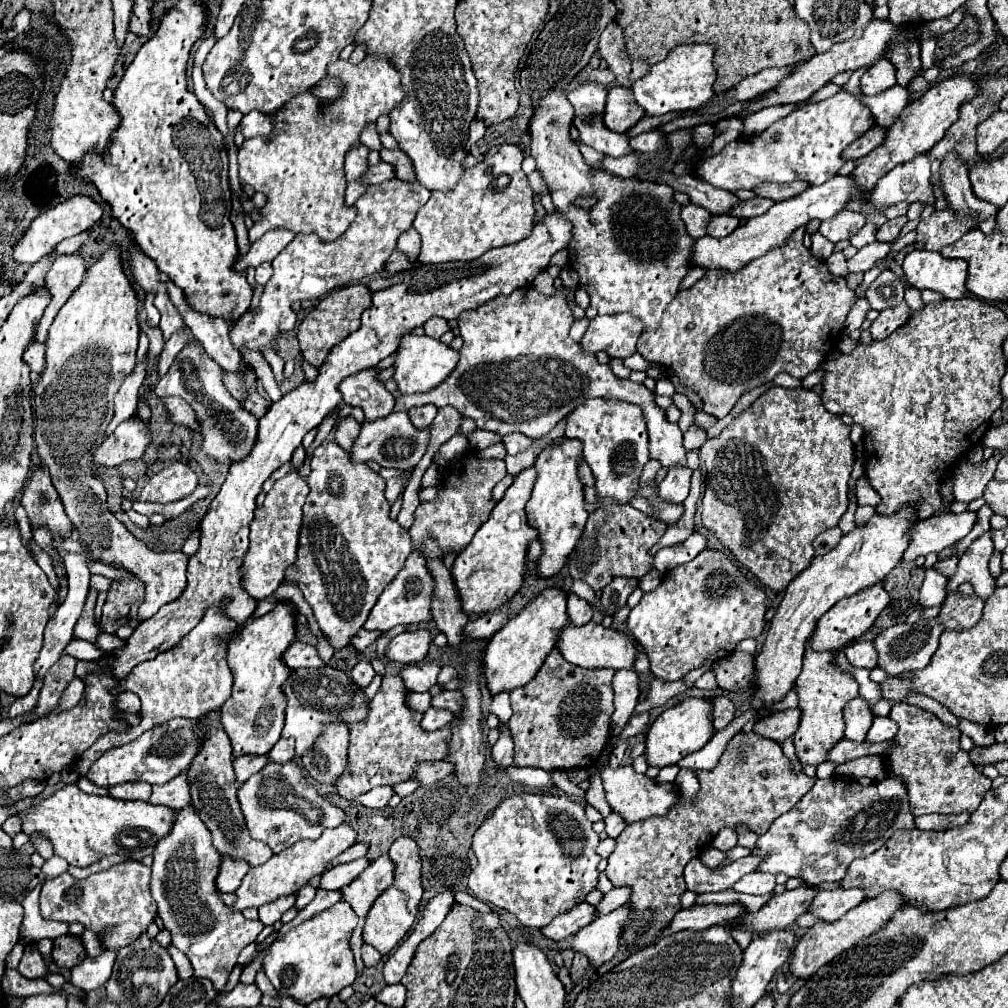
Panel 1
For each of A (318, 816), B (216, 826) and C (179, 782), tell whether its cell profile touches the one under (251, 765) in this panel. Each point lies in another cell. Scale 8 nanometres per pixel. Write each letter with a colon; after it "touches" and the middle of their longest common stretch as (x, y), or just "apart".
A: touches (255, 772)
B: touches (234, 772)
C: apart

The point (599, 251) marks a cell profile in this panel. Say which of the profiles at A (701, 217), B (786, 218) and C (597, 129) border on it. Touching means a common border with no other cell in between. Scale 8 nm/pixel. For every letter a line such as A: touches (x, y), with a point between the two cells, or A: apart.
A: touches (685, 226)
B: touches (690, 253)
C: touches (573, 108)

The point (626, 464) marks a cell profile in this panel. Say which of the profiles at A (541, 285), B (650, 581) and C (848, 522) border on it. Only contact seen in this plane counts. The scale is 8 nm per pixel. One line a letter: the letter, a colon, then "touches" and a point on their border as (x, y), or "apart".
A: apart
B: apart
C: apart

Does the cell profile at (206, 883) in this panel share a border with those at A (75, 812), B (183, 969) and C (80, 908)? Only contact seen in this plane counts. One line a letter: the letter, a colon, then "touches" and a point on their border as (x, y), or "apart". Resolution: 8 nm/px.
A: touches (169, 830)
B: touches (186, 956)
C: touches (150, 892)

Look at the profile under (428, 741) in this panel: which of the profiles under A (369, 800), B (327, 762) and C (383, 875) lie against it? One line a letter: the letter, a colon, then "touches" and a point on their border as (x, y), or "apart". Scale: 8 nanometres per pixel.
A: touches (373, 788)
B: touches (347, 758)
C: apart

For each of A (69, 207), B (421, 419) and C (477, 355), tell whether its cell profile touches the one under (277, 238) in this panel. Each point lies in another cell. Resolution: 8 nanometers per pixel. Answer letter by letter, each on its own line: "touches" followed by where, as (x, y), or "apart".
A: apart
B: apart
C: apart

